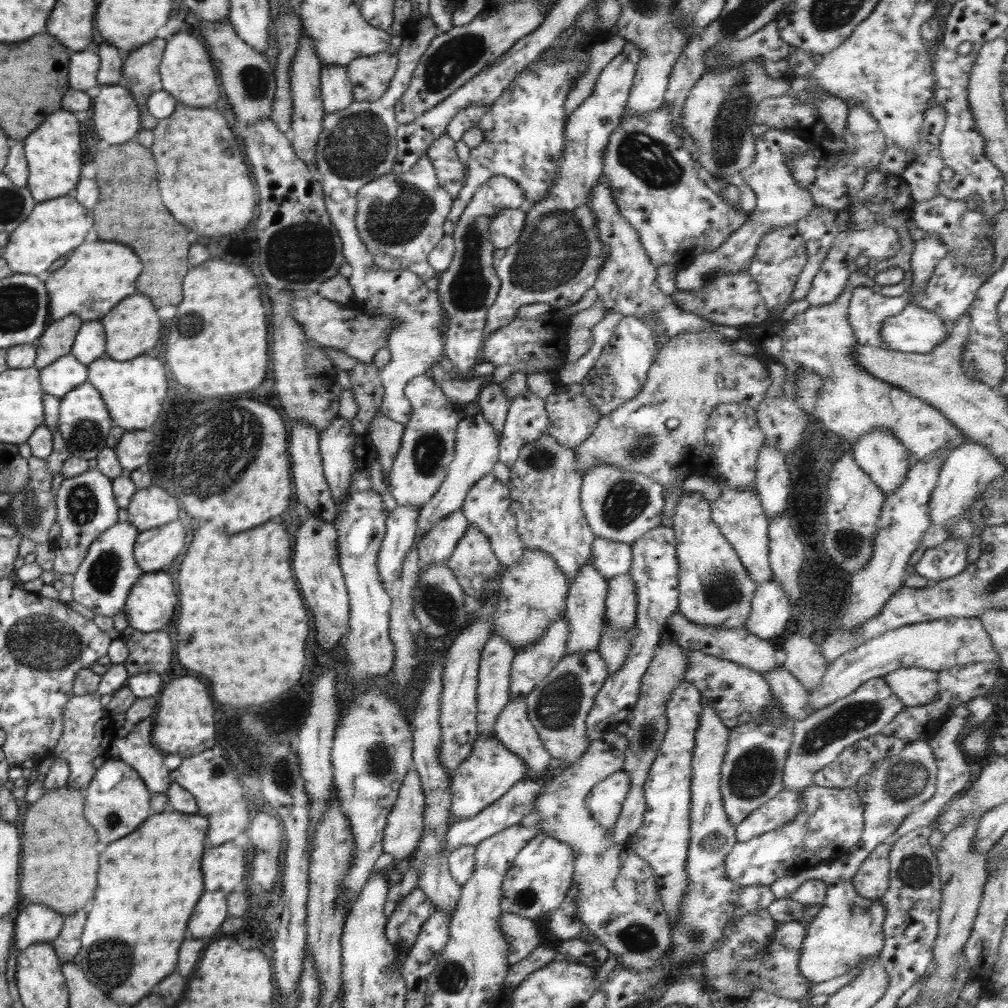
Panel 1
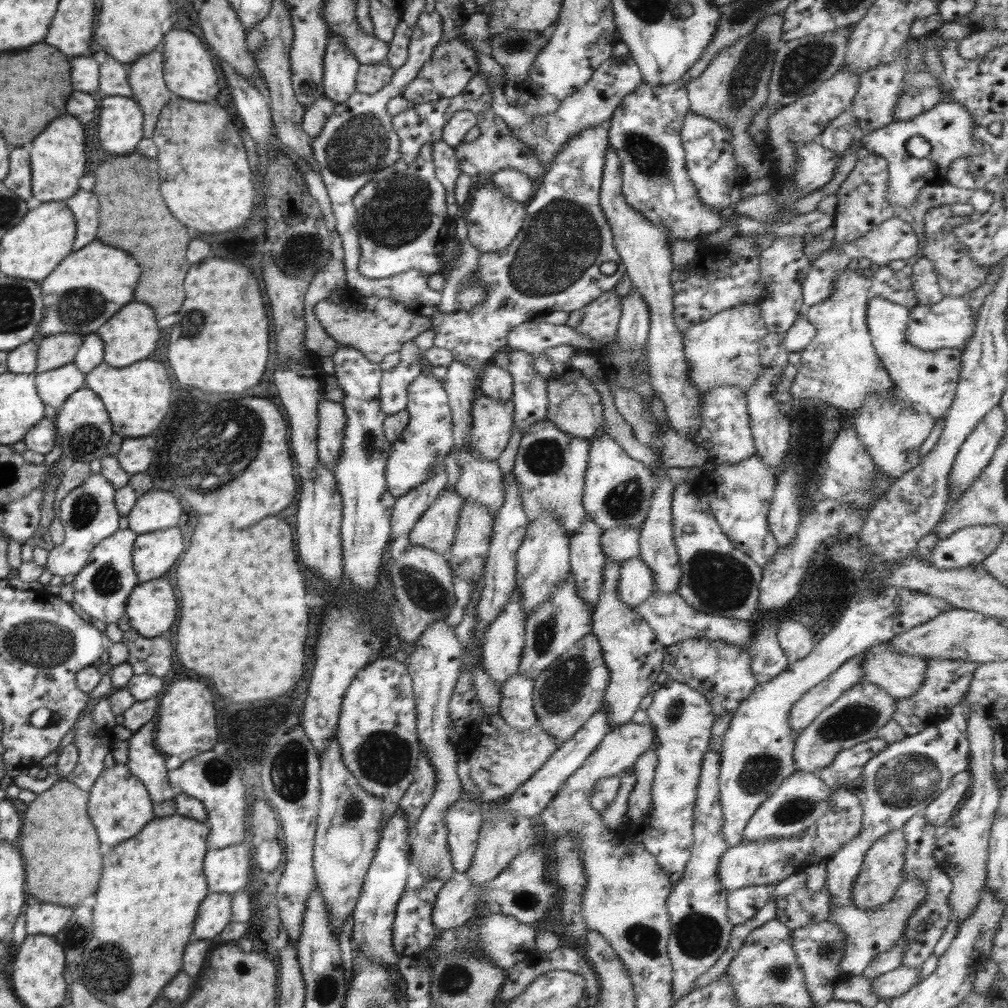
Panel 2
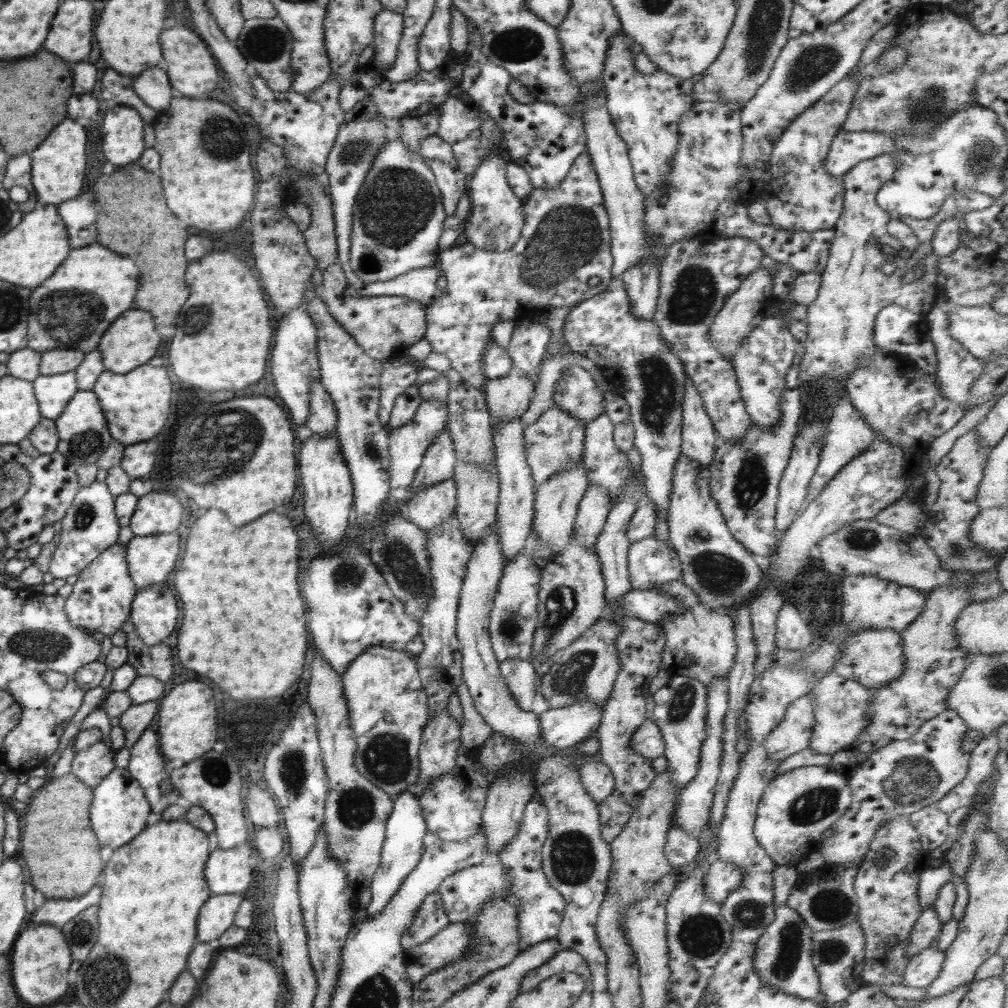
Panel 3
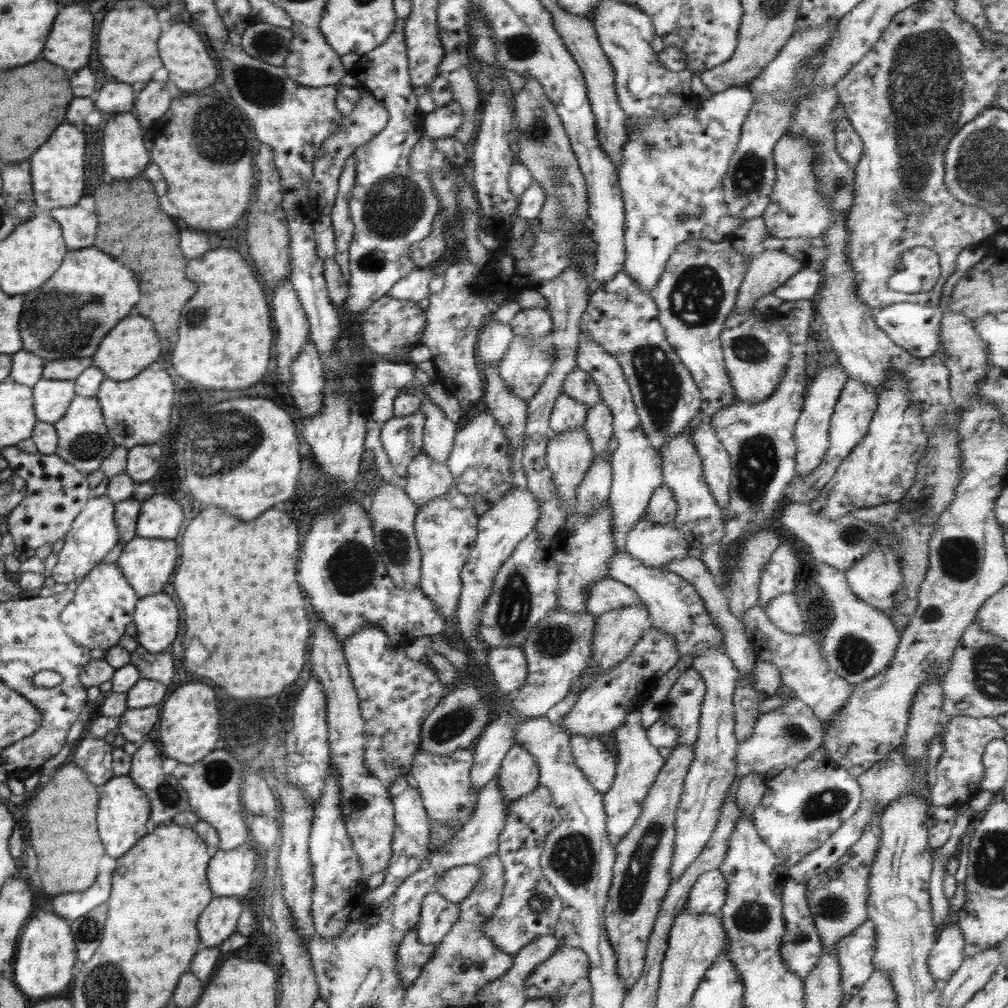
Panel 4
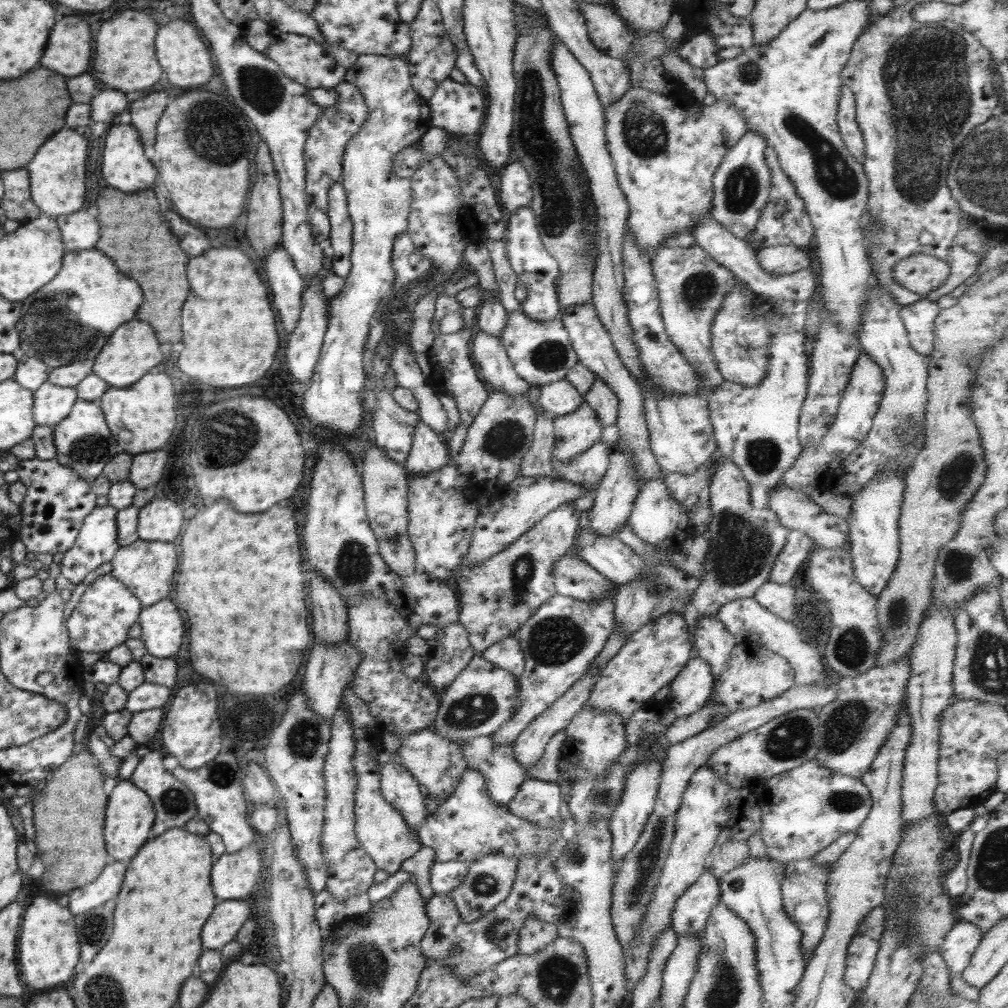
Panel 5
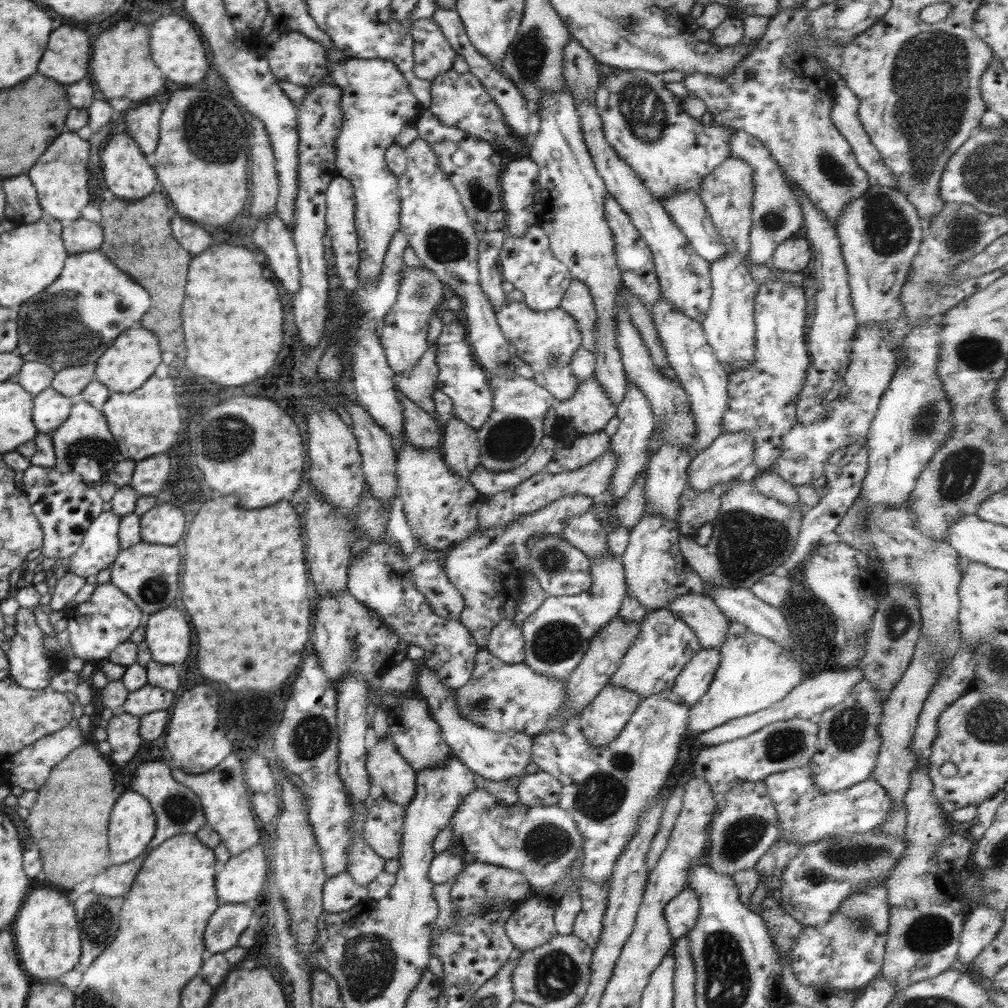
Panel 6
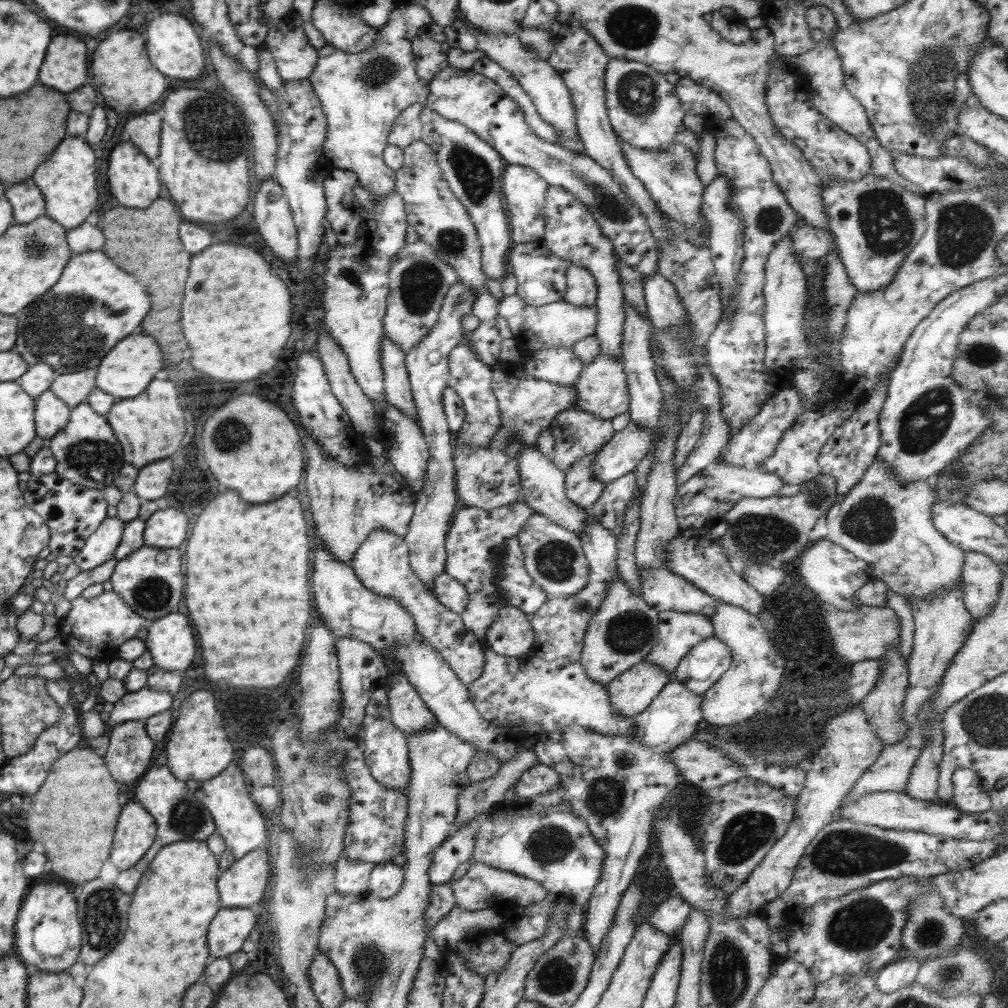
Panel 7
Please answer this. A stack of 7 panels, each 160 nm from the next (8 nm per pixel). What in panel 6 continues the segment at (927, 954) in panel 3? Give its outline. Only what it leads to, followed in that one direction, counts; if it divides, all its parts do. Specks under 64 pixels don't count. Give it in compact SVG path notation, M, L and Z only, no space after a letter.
M978 906L965 918L960 933L957 966L970 965L995 937L1003 923L1005 911Z

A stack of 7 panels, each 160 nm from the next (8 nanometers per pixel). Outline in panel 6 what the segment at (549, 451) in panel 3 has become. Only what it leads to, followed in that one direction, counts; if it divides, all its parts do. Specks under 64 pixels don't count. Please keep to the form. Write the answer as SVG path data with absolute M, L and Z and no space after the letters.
M554 366L544 373L536 373L534 382L548 390L558 401L568 400L576 392L579 384L578 379L572 375L570 366L564 368Z

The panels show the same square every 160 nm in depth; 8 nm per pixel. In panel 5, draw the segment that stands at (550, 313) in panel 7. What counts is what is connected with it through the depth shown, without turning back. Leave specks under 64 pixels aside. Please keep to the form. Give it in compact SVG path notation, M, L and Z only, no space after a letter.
M521 308L508 313L506 326L500 336L514 371L528 385L541 388L566 377L568 370L578 363L568 331L559 316L548 322L530 320Z

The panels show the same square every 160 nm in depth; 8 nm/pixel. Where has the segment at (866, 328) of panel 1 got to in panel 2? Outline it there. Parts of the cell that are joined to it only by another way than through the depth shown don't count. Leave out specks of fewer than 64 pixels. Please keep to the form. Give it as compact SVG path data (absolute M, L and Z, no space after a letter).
M882 297L870 298L867 302L866 324L871 336L872 345L876 348L876 355L884 365L889 378L896 386L896 396L904 402L910 402L910 405L918 413L926 413L934 419L940 419L947 416L946 412L950 410L952 401L957 390L958 380L960 380L960 370L962 370L962 350L958 348L941 348L939 351L926 351L918 348L912 343L906 342L905 330L907 322L910 320L909 308L901 304L886 300Z

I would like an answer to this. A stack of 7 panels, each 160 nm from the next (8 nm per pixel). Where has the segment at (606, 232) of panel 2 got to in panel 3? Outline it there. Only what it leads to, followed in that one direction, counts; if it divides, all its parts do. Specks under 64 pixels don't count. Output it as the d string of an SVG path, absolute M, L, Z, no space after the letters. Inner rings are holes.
M585 151L580 153L578 158L572 163L567 175L562 179L562 182L553 189L532 189L531 193L527 196L523 203L523 215L524 226L521 230L520 238L518 242L514 243L508 250L504 252L480 250L473 244L465 243L461 246L454 246L444 250L441 250L437 256L436 265L442 272L442 275L446 277L447 283L444 289L441 290L441 295L432 304L425 307L427 329L424 340L428 341L432 346L432 352L443 354L449 361L450 366L454 372L458 372L461 378L468 382L476 390L482 390L487 384L486 376L483 372L483 359L486 353L486 348L493 340L493 328L494 325L503 320L510 320L511 318L520 317L536 317L536 314L547 306L573 306L577 302L582 302L584 299L592 298L597 294L600 294L609 284L612 282L613 274L611 271L613 265L613 256L611 255L611 236L609 231L609 216L607 210L603 205L603 192L601 191L599 180L594 170L593 162L590 155ZM592 276L598 276L600 278L600 285L596 287L588 286L588 279Z

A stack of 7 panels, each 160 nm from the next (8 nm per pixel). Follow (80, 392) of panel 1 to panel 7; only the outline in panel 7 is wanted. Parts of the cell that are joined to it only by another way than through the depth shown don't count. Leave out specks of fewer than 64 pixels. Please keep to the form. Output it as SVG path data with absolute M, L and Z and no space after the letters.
M86 402L71 410L68 424L50 442L48 447L57 460L55 473L81 488L111 485L125 463L121 444L118 444L112 427L105 417L96 414Z

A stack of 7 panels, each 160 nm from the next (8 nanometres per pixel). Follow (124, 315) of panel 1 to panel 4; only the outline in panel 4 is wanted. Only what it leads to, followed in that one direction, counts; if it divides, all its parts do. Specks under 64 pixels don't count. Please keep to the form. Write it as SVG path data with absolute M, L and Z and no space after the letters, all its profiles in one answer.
M126 316L120 320L112 330L108 331L106 338L102 339L98 350L93 355L93 365L102 370L102 373L110 380L124 382L132 380L150 367L152 363L158 361L160 356L160 340L158 333L154 330L152 322L145 316Z

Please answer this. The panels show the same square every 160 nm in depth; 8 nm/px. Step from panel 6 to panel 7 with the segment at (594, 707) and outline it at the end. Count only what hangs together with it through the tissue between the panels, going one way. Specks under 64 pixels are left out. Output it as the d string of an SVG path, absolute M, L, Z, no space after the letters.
M642 660L607 685L610 704L624 716L640 714L673 679L663 668Z

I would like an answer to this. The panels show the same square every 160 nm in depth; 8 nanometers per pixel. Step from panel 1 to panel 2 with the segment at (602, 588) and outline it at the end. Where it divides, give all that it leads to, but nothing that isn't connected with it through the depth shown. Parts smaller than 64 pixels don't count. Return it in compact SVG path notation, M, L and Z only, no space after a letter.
M589 516L569 540L570 568L577 593L591 606L598 604L607 558L600 546L604 530Z

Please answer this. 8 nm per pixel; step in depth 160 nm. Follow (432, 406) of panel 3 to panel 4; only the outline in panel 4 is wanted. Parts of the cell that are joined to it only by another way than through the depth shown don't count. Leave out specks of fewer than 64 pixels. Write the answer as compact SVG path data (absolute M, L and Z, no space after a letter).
M417 411L406 417L392 417L382 425L383 450L401 477L407 475L408 465L423 450L424 421L424 412Z

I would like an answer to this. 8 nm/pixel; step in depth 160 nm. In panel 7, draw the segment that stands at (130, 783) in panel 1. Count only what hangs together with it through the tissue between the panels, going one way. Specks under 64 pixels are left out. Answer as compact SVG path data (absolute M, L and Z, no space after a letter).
M128 801L114 832L110 862L120 871L133 868L148 852L156 834L154 817L138 801Z

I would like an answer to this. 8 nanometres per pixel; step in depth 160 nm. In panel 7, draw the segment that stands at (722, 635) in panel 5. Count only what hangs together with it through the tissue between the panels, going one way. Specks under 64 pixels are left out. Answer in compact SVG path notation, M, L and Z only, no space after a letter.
M639 568L642 598L658 611L674 610L711 617L719 601L668 568Z

